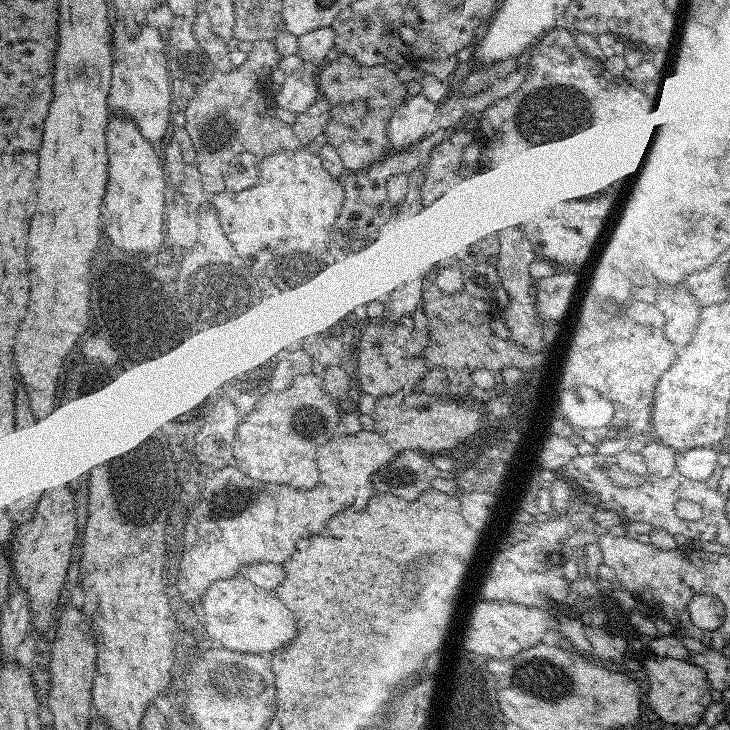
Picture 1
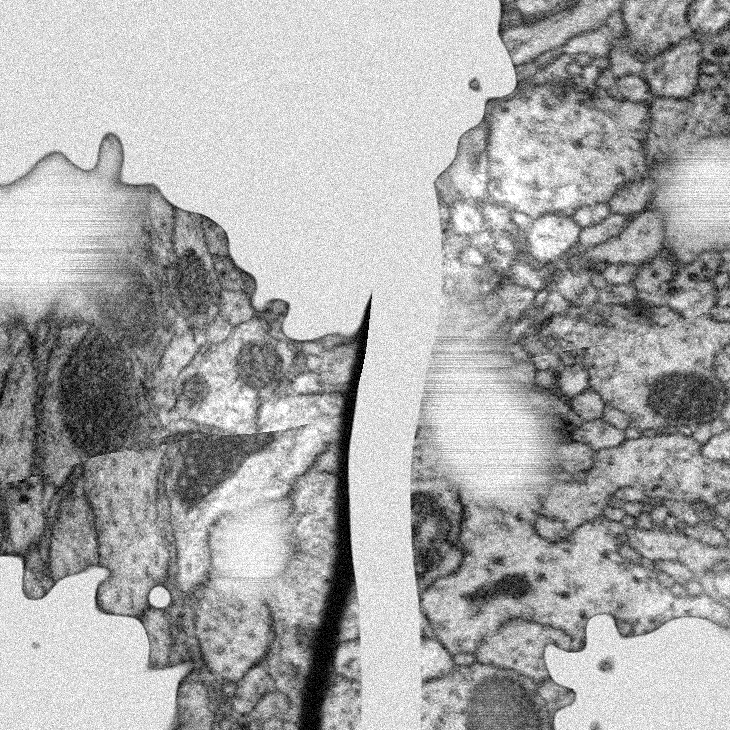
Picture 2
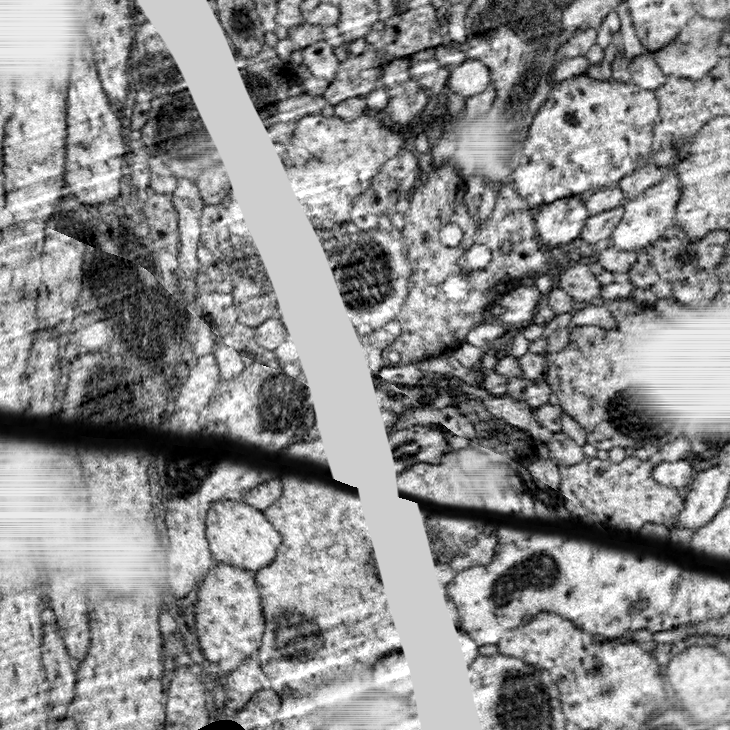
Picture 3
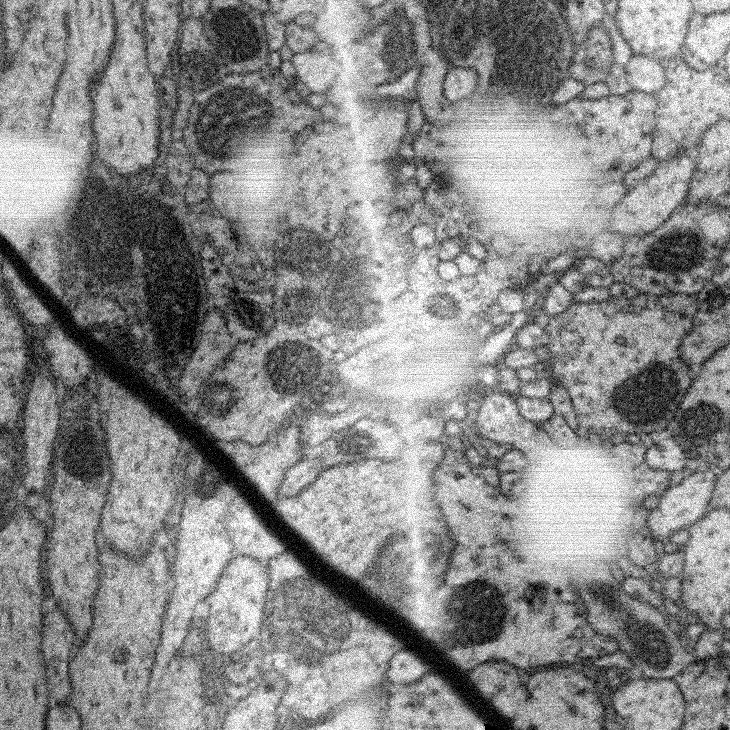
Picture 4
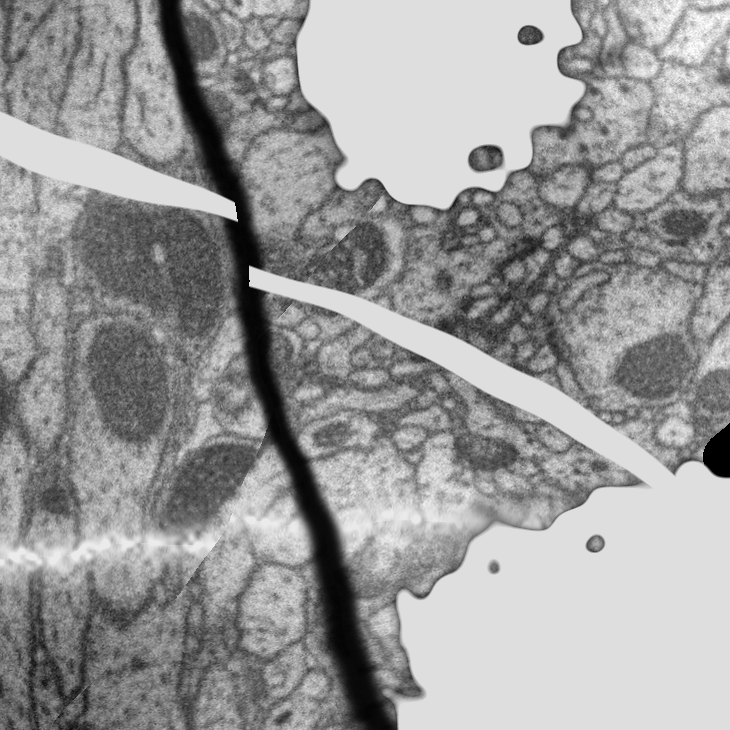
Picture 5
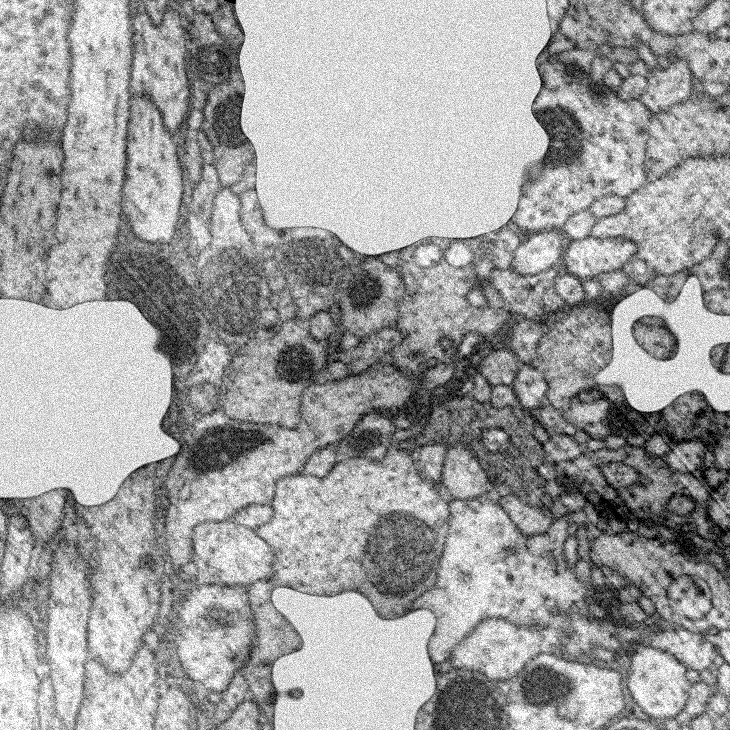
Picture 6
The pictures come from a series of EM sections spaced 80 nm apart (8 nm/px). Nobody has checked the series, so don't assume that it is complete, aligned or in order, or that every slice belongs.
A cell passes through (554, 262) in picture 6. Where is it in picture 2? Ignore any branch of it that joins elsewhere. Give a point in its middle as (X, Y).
(547, 237)

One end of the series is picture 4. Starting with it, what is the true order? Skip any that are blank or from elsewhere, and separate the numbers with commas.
4, 5, 3, 2, 6, 1

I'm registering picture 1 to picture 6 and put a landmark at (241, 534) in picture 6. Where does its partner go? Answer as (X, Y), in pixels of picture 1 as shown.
(260, 595)

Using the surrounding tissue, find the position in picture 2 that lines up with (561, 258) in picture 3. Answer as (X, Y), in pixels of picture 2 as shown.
(560, 261)

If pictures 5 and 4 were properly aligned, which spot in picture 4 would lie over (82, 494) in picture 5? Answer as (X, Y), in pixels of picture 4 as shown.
(110, 461)

